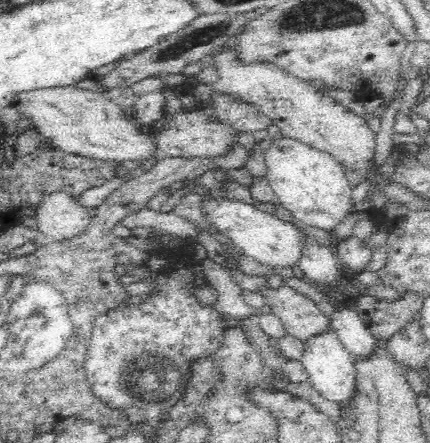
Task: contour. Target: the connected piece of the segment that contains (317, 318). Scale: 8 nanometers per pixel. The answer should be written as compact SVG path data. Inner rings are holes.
M268 287L261 294L265 297L265 304L271 306L271 312L280 318L287 334L303 343L333 329L331 318L319 310L312 299L291 287Z

